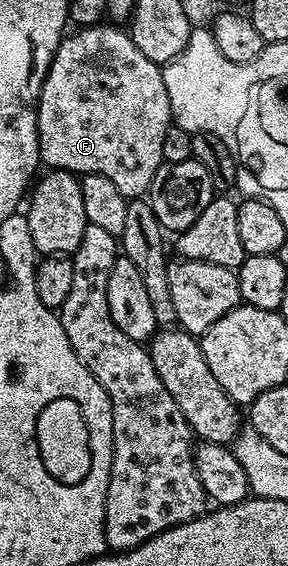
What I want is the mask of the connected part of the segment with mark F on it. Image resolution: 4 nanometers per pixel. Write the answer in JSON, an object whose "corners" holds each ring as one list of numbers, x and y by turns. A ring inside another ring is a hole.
{"corners":[[101,24,65,33,42,84,36,115,40,161,45,167,69,170,77,176,106,176,106,180,111,180,124,198,131,200,147,195,152,187,154,172,158,172,165,162,162,144,173,120,163,69,138,52,131,33,124,31,123,34,120,30,123,29,116,24]]}

